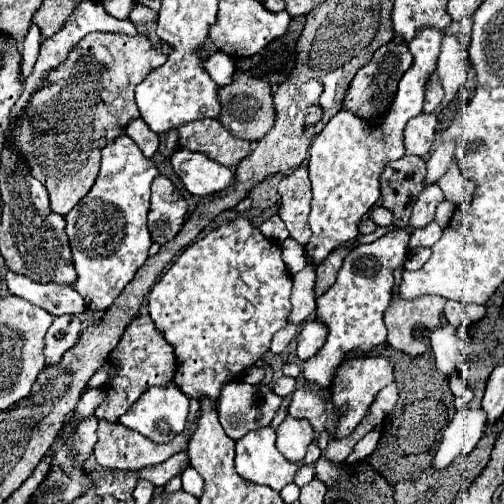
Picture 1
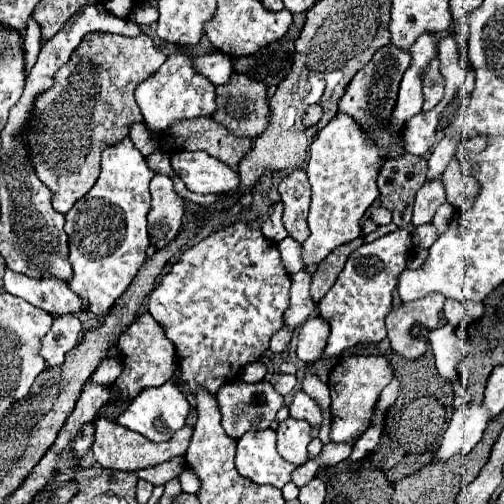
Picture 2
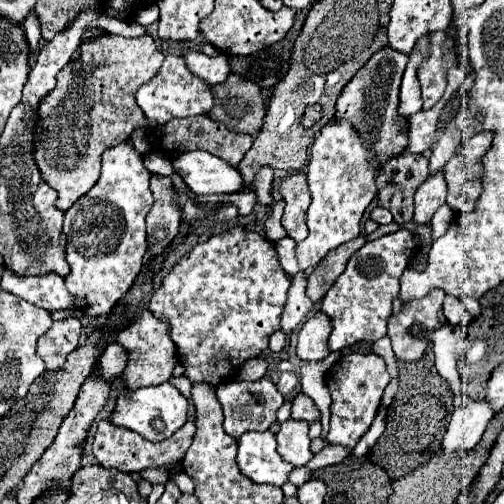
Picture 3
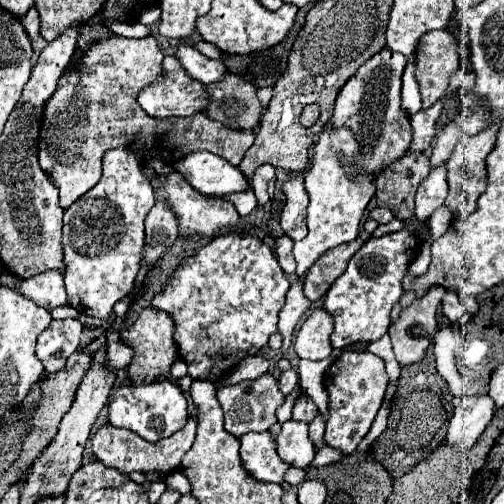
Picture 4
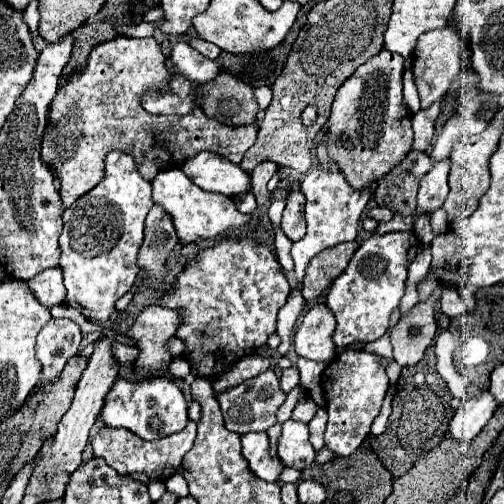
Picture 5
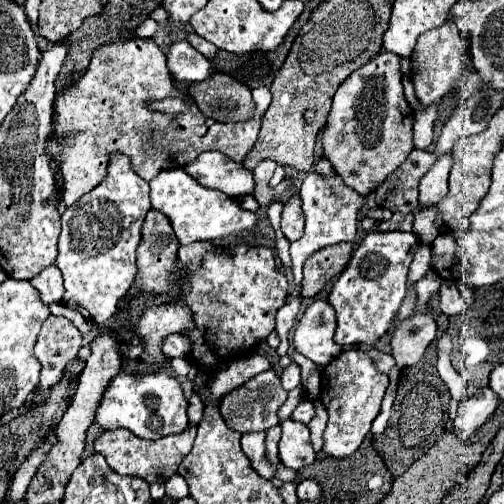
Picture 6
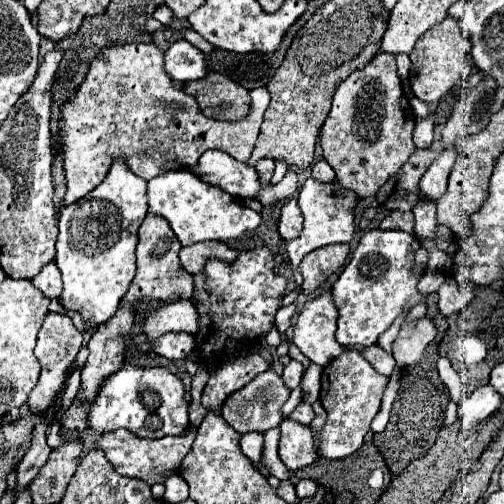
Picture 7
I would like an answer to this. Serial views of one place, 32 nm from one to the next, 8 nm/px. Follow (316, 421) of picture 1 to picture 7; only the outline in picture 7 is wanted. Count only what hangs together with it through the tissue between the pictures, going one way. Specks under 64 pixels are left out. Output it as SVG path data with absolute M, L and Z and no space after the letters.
M300 402L300 404L296 406L296 410L294 410L288 418L290 418L290 420L294 420L294 422L300 422L300 424L310 426L310 422L314 420L314 410L312 410L312 406L310 406L310 404Z

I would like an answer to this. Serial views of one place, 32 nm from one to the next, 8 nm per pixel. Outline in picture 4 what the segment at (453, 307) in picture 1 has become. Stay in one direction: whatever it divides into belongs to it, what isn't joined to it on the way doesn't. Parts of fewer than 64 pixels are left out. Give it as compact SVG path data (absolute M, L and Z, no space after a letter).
M446 290L444 298L442 298L442 312L452 320L452 322L458 322L462 320L462 316L466 314L464 310L464 304L460 302L458 294L454 294L452 290Z

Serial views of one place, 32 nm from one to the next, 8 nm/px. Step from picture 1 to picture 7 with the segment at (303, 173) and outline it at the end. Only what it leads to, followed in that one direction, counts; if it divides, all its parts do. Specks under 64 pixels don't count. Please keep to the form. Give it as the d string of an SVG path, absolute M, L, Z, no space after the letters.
M288 200L280 212L278 232L284 240L288 240L296 238L300 234L300 230L302 230L302 212L300 212L296 200Z

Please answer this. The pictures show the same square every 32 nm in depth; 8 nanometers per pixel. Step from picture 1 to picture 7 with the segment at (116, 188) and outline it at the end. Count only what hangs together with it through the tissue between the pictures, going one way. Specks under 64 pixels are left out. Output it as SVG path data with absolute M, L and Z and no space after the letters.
M116 160L112 164L98 188L62 210L56 242L56 264L62 272L64 290L58 300L66 310L78 312L88 328L108 320L128 292L128 286L136 274L138 228L144 218L146 182L132 174L124 160Z

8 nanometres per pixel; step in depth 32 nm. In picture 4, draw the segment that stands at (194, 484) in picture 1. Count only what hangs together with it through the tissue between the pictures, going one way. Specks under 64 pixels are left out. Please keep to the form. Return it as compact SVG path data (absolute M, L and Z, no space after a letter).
M173 472L166 477L166 485L172 489L177 490L181 495L188 494L190 492L190 482L184 474L180 472Z

